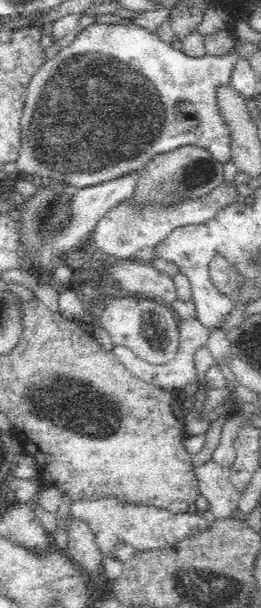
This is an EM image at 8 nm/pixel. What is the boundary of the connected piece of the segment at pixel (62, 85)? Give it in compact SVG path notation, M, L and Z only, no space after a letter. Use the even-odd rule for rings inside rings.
M129 22L127 25L116 24L99 24L94 23L82 31L78 31L77 36L66 47L61 47L57 55L52 56L50 60L35 73L30 80L27 88L27 97L25 100L23 115L20 124L20 156L16 158L17 172L31 174L41 179L48 178L51 180L62 181L69 185L76 186L78 189L87 186L97 185L108 182L109 180L124 176L132 171L138 171L156 155L172 152L184 145L194 145L206 149L221 164L231 160L231 134L227 122L223 120L219 113L219 102L217 101L218 86L229 85L230 78L236 67L240 46L239 42L226 56L201 56L196 58L184 54L182 50L175 50L170 44L164 43L156 33L143 27ZM180 104L192 104L195 108L195 117L198 119L198 125L192 132L182 129L178 123L178 108Z

